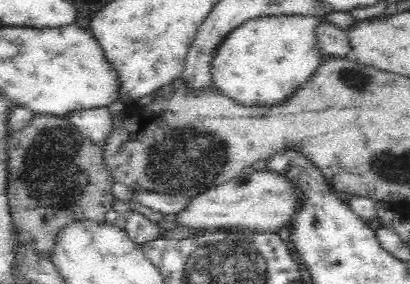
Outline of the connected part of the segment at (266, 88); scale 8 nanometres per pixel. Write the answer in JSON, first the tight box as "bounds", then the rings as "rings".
{"bounds":[213,16,321,106],"rings":[[[262,16],[247,21],[230,32],[213,58],[213,74],[216,89],[224,96],[240,102],[242,106],[278,106],[288,96],[296,94],[300,86],[321,66],[321,51],[318,45],[317,25],[314,16]]]}

